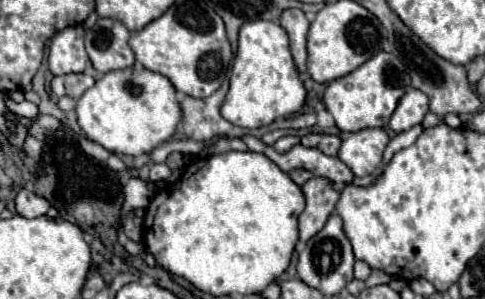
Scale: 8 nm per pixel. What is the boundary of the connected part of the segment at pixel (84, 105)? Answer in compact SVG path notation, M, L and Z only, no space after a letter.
M134 65L126 71L102 75L94 87L78 99L76 115L78 125L90 141L116 155L142 155L174 135L182 111L176 101L176 89L164 75Z

